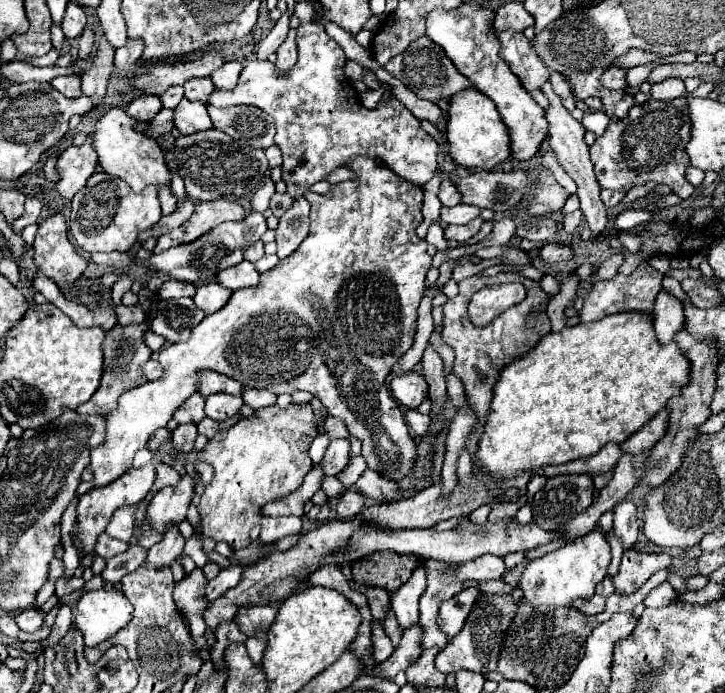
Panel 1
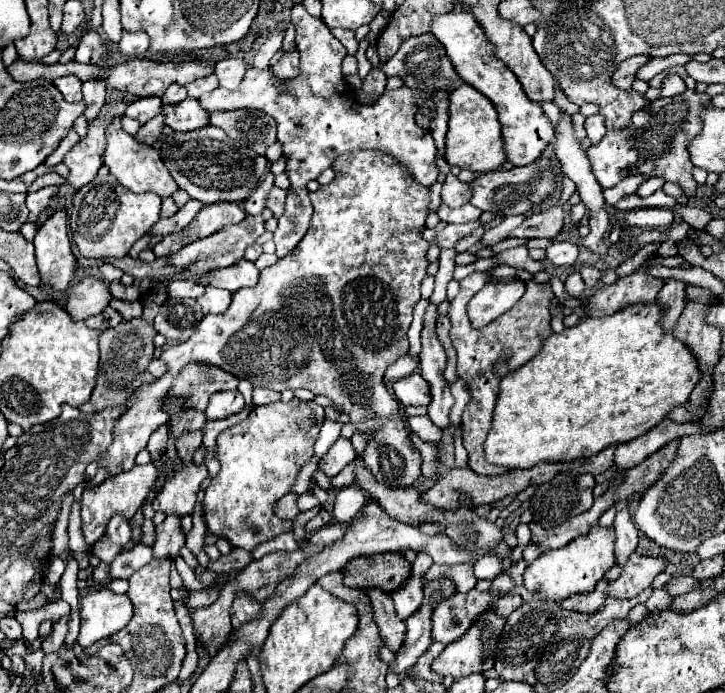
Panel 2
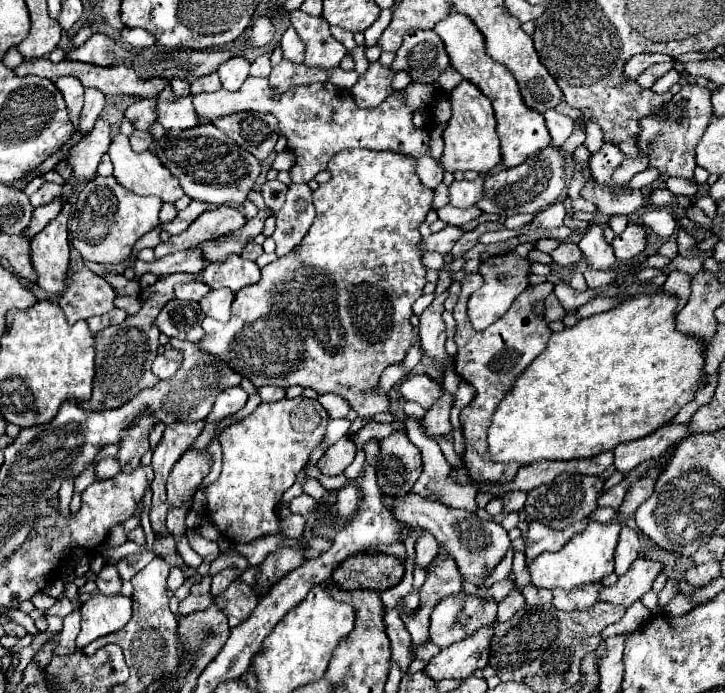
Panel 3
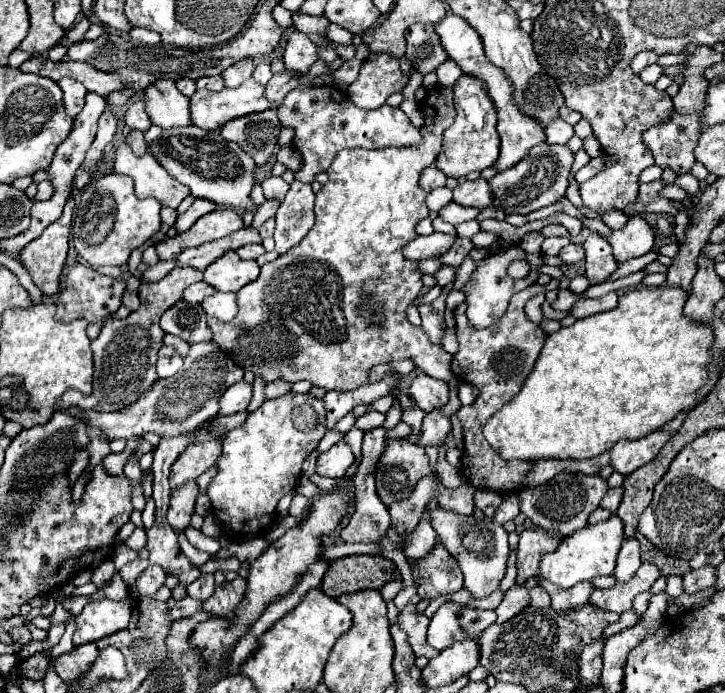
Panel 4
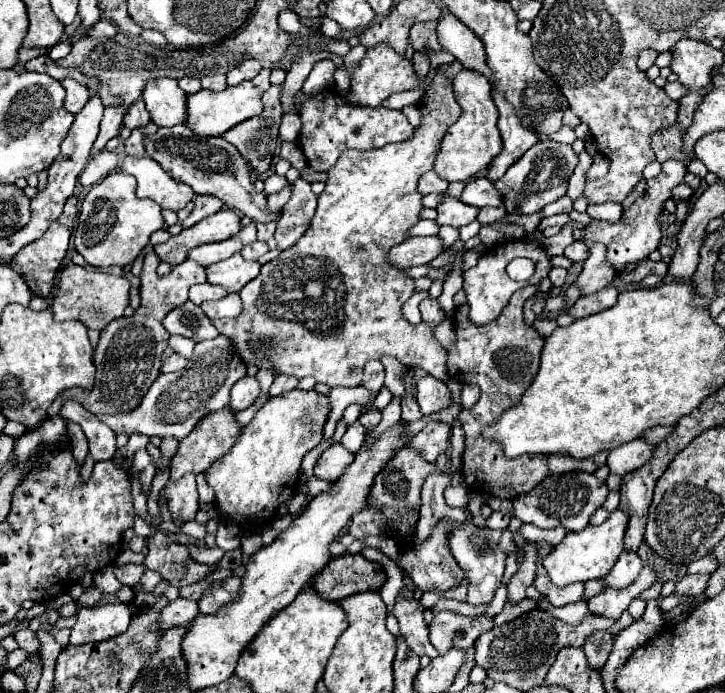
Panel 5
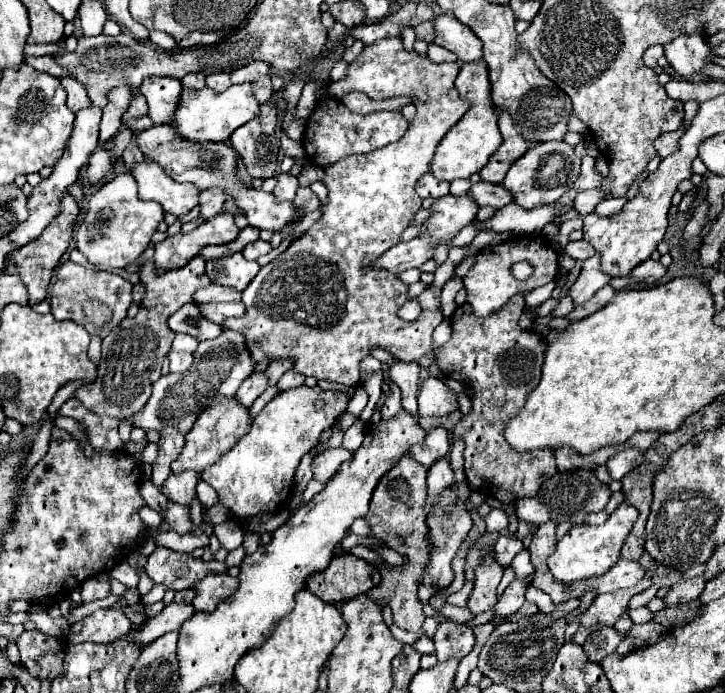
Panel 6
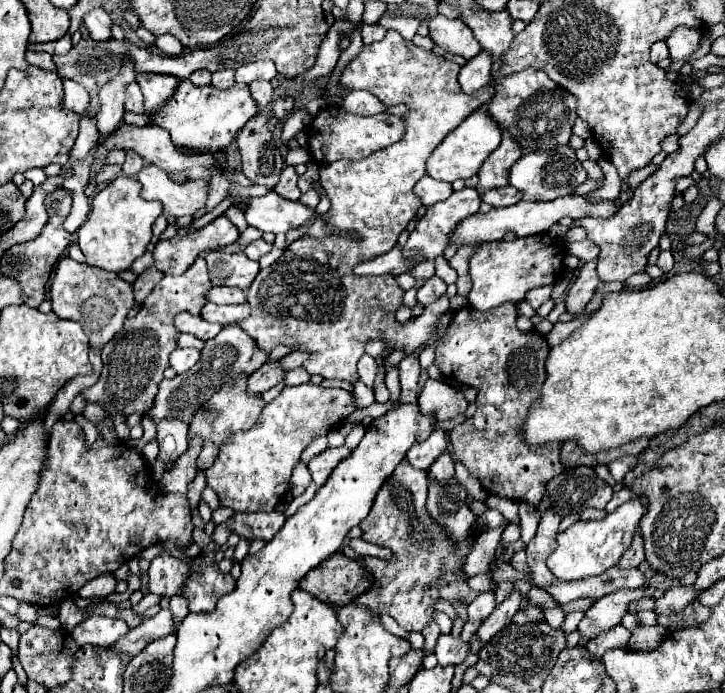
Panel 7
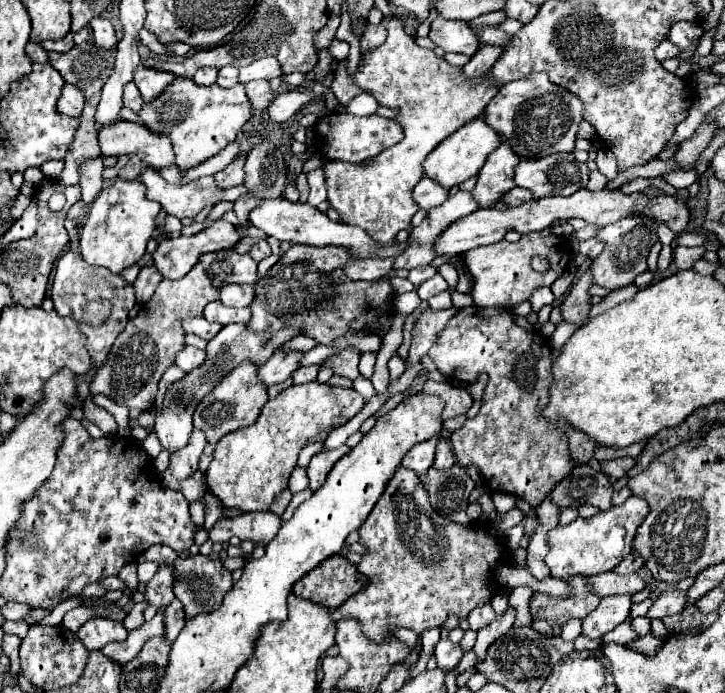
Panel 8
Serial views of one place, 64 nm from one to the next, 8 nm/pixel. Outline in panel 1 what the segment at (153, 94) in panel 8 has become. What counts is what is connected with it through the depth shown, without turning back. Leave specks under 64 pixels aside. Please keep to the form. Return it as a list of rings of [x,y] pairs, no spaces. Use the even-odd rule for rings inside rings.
[[[184,98],[174,110],[176,110],[174,126],[182,134],[196,134],[196,132],[204,132],[212,128],[210,116],[202,102],[190,102]]]

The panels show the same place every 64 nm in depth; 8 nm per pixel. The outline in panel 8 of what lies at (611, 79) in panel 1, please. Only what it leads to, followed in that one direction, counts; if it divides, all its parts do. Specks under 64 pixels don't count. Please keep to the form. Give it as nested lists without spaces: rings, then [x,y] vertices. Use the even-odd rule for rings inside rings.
[[[662,40],[662,42],[656,46],[656,60],[658,60],[658,62],[662,62],[662,60],[666,60],[666,58],[676,58],[676,56],[678,56],[678,48],[676,48],[672,42]]]

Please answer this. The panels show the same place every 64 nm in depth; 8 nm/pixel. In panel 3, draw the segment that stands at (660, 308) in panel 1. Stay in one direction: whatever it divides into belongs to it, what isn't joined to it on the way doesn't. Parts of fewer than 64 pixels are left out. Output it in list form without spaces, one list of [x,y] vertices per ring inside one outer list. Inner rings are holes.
[[[670,272],[668,274],[668,280],[664,282],[662,290],[670,296],[674,296],[678,300],[678,306],[676,306],[676,312],[680,312],[684,308],[684,304],[688,302],[688,296],[690,296],[690,274],[684,274],[684,272]]]

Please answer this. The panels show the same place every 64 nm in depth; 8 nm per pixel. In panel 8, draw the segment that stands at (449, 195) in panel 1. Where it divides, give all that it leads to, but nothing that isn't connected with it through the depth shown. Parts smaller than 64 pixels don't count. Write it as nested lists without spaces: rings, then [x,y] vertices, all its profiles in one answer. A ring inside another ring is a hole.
[[[512,188],[510,192],[506,192],[502,198],[500,198],[500,202],[504,202],[506,206],[520,206],[522,202],[526,202],[526,200],[530,200],[532,198],[532,194],[530,194],[530,190],[522,190],[522,188]]]

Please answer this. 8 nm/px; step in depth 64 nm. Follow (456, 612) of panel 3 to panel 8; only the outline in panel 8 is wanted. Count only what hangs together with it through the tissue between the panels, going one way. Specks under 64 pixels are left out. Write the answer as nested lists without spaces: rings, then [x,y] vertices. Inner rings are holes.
[[[440,640],[436,644],[436,652],[434,652],[436,660],[438,660],[438,668],[444,670],[454,670],[458,666],[458,662],[464,656],[464,650],[460,644],[452,644],[450,640]]]

